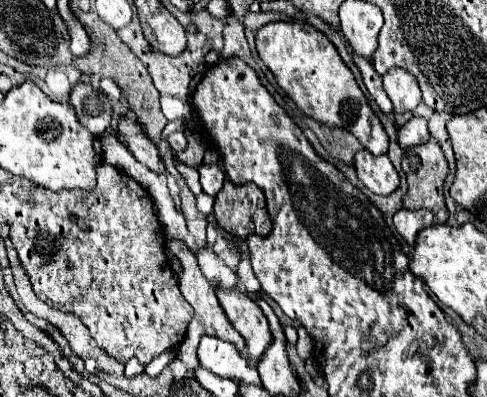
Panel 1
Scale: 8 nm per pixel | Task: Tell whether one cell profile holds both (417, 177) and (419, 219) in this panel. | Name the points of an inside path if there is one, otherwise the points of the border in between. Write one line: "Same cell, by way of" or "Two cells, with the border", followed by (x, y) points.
Two cells, with the border (403, 208), (411, 210), (427, 209), (428, 211), (431, 211), (434, 214), (435, 224)

